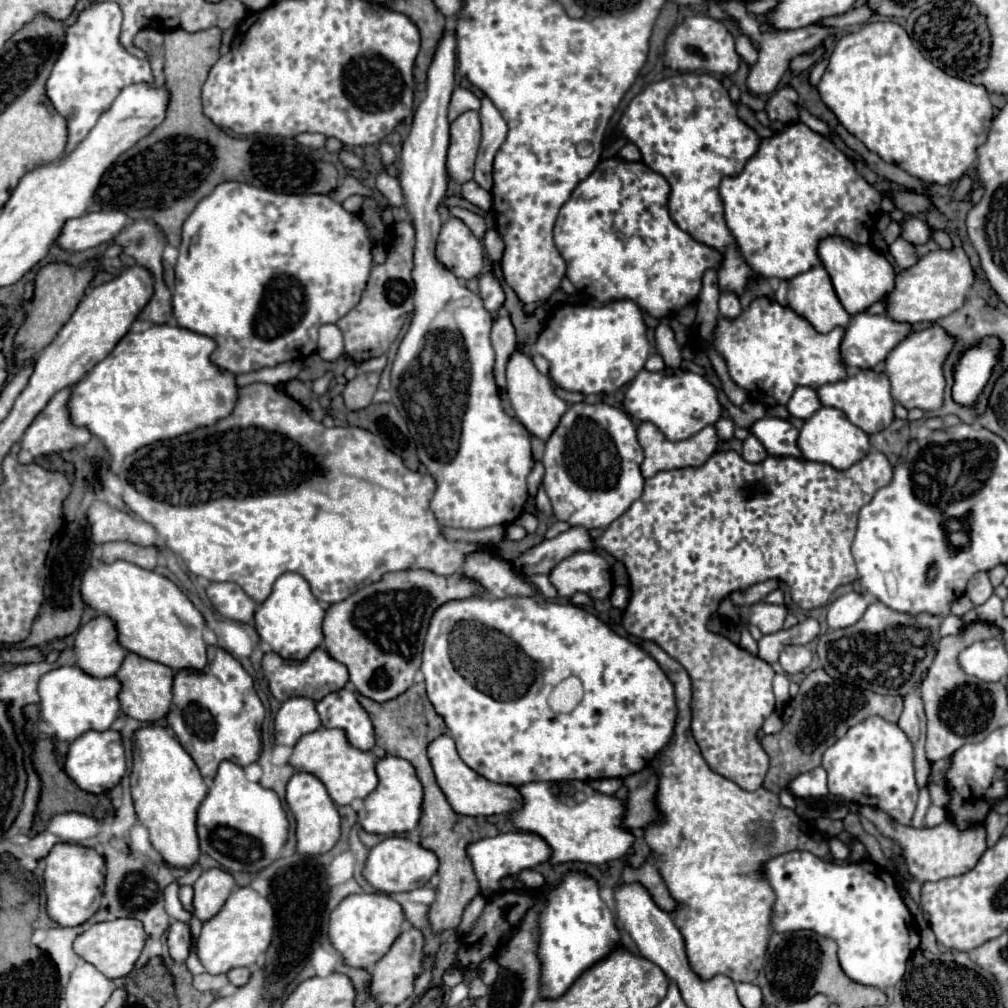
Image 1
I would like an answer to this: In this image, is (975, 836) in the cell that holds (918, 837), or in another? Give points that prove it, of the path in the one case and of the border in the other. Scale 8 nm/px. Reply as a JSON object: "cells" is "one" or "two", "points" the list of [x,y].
{"cells":"one","points":[[956,853]]}

